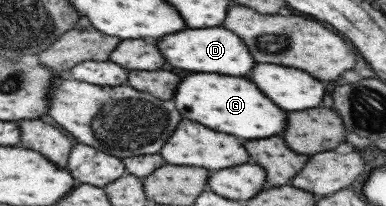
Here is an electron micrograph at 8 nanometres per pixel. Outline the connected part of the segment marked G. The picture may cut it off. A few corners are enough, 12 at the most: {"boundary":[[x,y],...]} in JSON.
{"boundary":[[182,78],[182,118],[244,140],[282,132],[286,114],[252,82]]}

